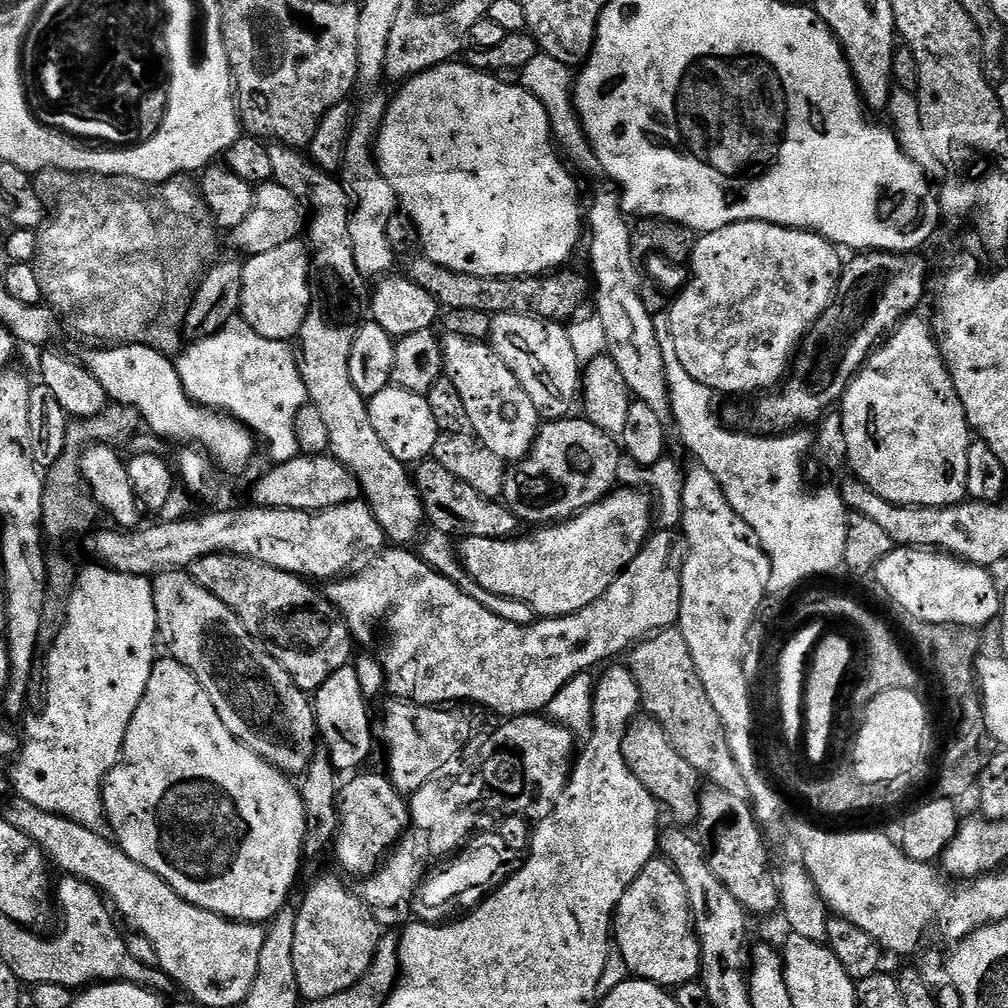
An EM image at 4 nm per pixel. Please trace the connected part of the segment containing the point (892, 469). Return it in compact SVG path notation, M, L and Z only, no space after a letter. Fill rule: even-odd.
M909 314L892 329L890 335L869 356L868 361L862 365L856 377L848 383L844 397L838 405L838 414L842 418L842 430L846 434L846 450L848 451L847 467L852 467L855 479L866 482L878 498L886 498L891 504L906 504L917 508L949 508L951 504L965 503L968 496L966 486L966 462L970 454L970 446L974 439L974 433L968 426L966 410L962 410L962 402L954 390L954 382L950 378L944 359L940 357L940 345L929 325L919 320L919 315Z

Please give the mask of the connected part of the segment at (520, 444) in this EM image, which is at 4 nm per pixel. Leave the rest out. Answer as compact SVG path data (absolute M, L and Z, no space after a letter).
M445 335L442 340L444 358L443 375L454 382L462 403L466 406L469 429L480 443L485 444L498 458L505 462L521 460L532 448L536 435L540 433L542 417L530 402L530 394L522 390L518 378L498 358L491 343Z

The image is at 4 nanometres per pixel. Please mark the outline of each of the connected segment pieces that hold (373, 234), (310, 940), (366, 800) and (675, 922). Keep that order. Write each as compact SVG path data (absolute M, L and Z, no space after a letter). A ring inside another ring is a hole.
M368 88L361 94L360 105L354 108L352 129L348 131L344 161L338 173L340 184L346 190L352 207L348 213L348 233L350 246L354 250L354 266L358 266L360 275L365 278L380 278L391 273L398 260L398 253L390 246L390 238L386 238L390 218L398 212L398 197L390 182L386 182L380 173L375 149L389 103L389 93L384 93L380 88Z
M324 876L308 893L304 896L304 901L299 901L298 911L296 914L296 925L294 926L294 974L298 978L298 986L300 987L301 997L305 1001L321 1000L327 996L333 996L338 994L342 990L346 990L350 986L354 986L362 978L362 974L366 974L366 970L370 966L370 962L374 958L376 948L380 945L380 937L382 935L382 929L380 924L374 918L374 914L360 899L359 895L355 891L352 892L339 880L336 876Z
M364 772L343 781L338 792L338 827L334 849L336 860L352 876L372 875L400 842L410 823L410 804L398 789L388 781L387 775Z
M653 858L622 894L614 917L614 944L620 947L617 948L618 954L625 960L629 973L637 980L649 980L661 988L675 990L678 985L699 977L700 944L696 940L692 911L688 909L686 886L682 886L682 878L678 878L676 869L667 860Z

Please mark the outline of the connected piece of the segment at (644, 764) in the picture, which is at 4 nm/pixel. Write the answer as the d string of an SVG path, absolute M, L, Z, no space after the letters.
M640 714L628 725L626 734L622 738L622 758L626 758L626 766L642 782L646 790L656 799L661 809L666 810L673 816L675 823L680 826L695 825L700 816L700 794L702 788L702 777L699 772L686 762L674 750L670 738L666 738L666 730L657 720L647 714Z

